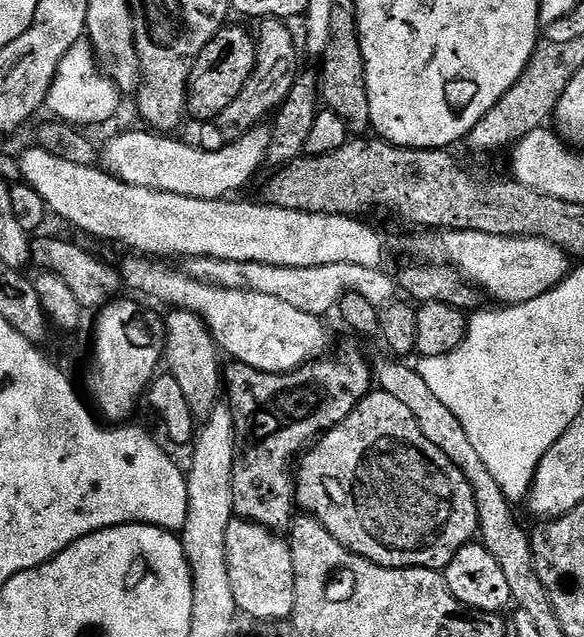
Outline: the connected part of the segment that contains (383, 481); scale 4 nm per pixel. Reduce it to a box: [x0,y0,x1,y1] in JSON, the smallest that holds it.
[295,389,478,571]

